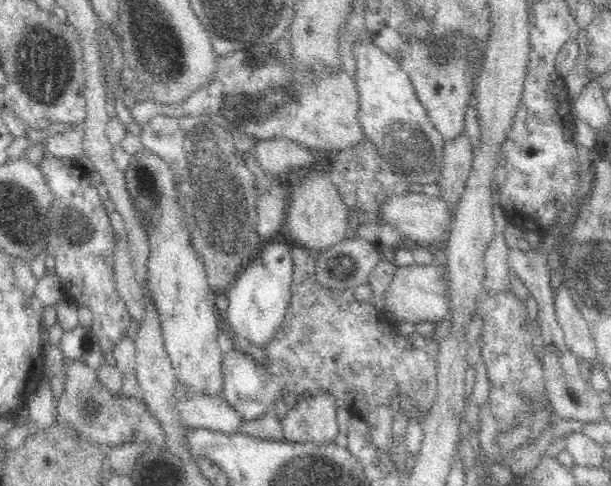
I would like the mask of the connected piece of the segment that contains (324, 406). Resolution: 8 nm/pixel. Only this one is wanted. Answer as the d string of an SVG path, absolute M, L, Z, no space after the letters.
M320 390L318 396L304 396L298 401L297 407L288 410L287 417L281 422L283 440L287 440L290 444L311 442L315 446L334 442L340 430L336 425L336 410L332 397L329 394L323 394Z

